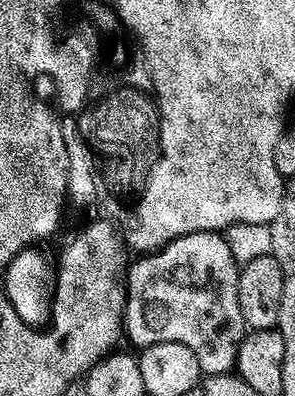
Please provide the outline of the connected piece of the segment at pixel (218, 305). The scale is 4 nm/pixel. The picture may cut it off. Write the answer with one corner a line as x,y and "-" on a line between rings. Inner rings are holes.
201,231
200,233
188,233
184,237
176,237
168,245
164,245
158,251
143,254
141,257
129,264
126,273
126,305
122,312
124,324
124,335
128,340
135,343
135,348
141,349
148,345
156,345
164,341
176,341
180,345
188,345
192,353
196,353
196,361
200,365
203,376
207,375
228,375
235,370
238,361
238,350
242,344
242,338
248,334
248,328
244,317
240,313
240,303
238,301
238,273
240,265
228,253
225,234
216,231

